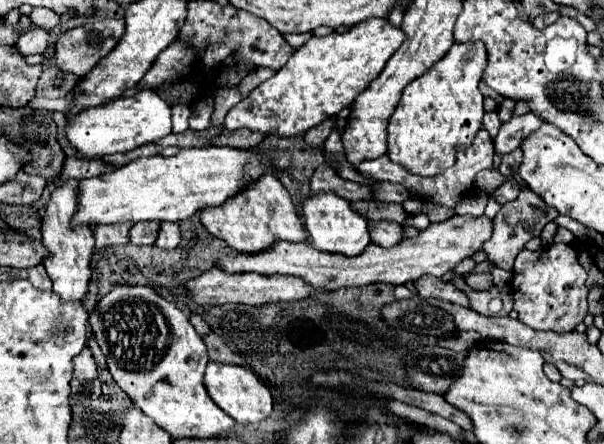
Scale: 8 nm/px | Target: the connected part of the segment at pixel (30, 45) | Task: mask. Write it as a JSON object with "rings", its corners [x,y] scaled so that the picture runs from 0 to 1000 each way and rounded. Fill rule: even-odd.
{"rings":[[[70,63],[46,68],[40,81],[33,81],[33,90],[26,95],[26,108],[36,126],[73,122],[79,108],[79,68],[70,68]]]}

